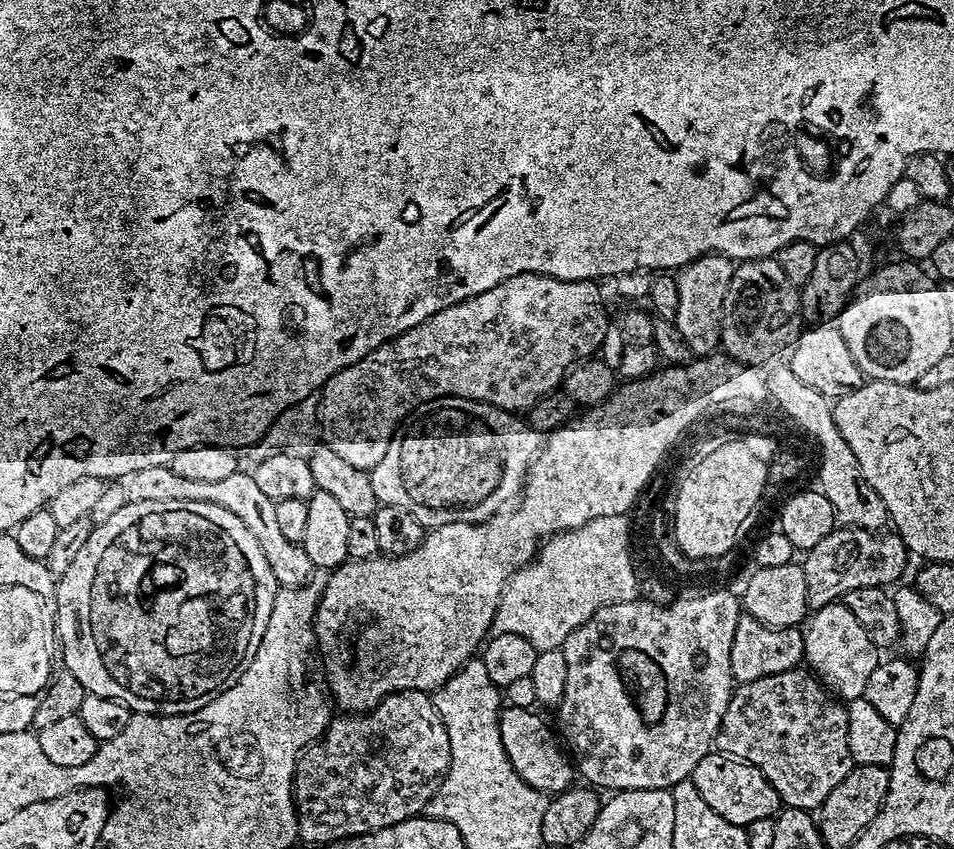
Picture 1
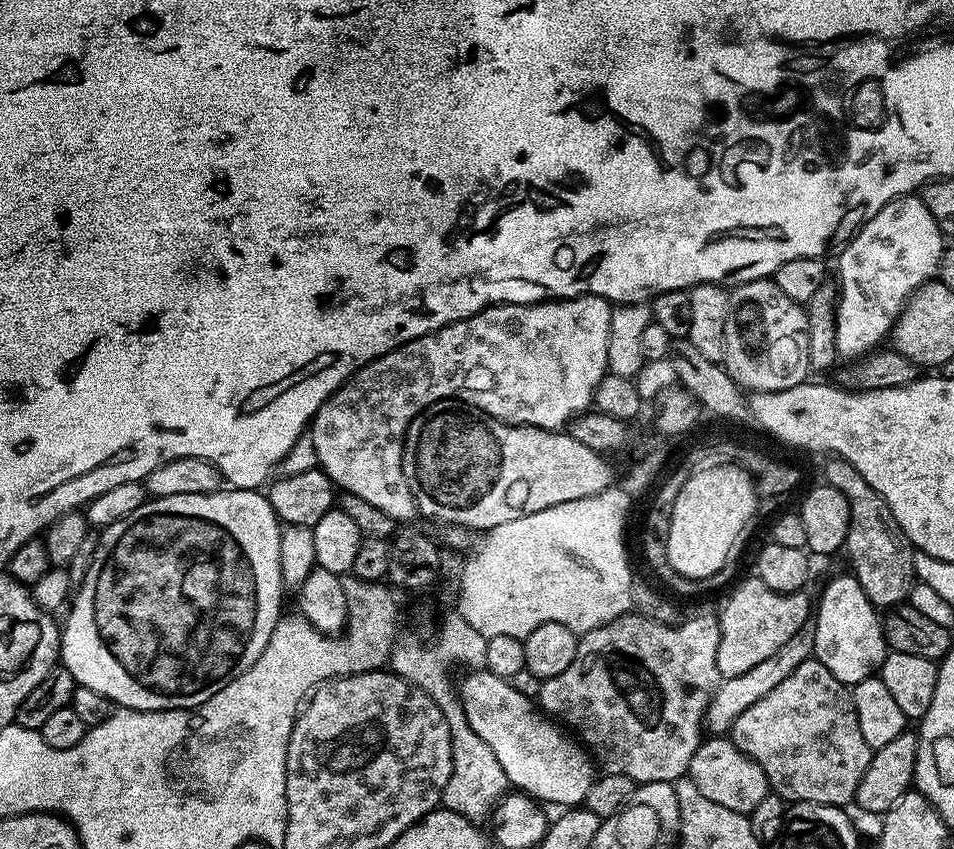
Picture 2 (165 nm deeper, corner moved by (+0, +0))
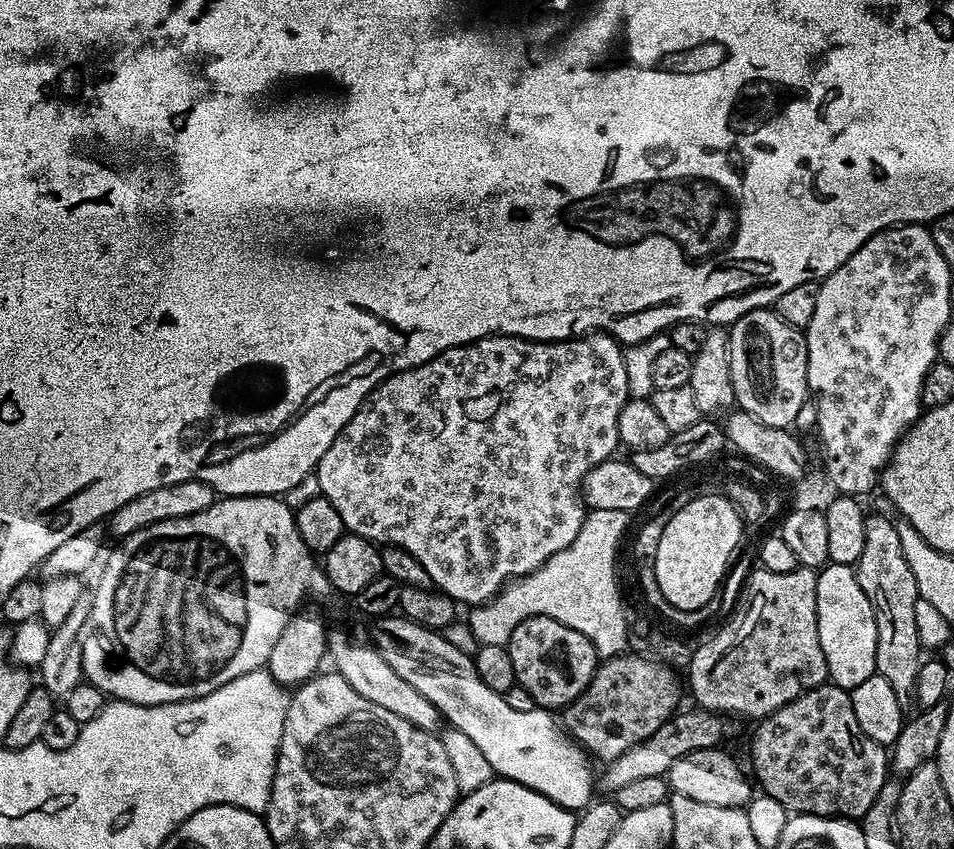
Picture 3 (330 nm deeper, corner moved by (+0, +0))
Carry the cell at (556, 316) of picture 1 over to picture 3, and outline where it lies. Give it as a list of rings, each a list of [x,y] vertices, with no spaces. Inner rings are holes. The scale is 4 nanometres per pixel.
[[[590,332],[582,336],[573,336],[571,340],[551,340],[550,342],[523,340],[517,336],[487,336],[481,340],[475,340],[472,344],[463,344],[457,348],[446,350],[442,354],[430,358],[430,362],[426,362],[422,366],[414,366],[410,370],[402,370],[394,373],[393,376],[387,376],[365,398],[362,406],[358,406],[354,418],[350,418],[350,422],[346,422],[346,426],[340,431],[338,438],[334,438],[334,442],[330,442],[330,450],[326,450],[326,454],[322,454],[322,458],[316,463],[314,475],[320,483],[320,495],[328,499],[334,506],[334,510],[338,510],[338,514],[342,514],[342,522],[351,535],[366,538],[377,546],[391,546],[406,550],[422,564],[422,570],[426,570],[429,581],[445,596],[449,596],[460,606],[464,606],[464,604],[479,606],[488,603],[509,581],[519,580],[521,576],[528,576],[534,570],[538,570],[551,556],[558,554],[558,550],[566,550],[566,546],[570,546],[570,542],[574,542],[574,538],[578,538],[578,530],[582,530],[582,522],[586,515],[586,505],[582,495],[584,479],[586,474],[590,474],[590,470],[594,470],[594,466],[613,459],[617,455],[616,448],[621,447],[620,435],[618,434],[618,414],[629,398],[628,387],[626,386],[624,348],[620,341],[608,335],[607,332]]]

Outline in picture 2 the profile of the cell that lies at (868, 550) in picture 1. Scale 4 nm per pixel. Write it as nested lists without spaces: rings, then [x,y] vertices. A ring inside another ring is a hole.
[[[806,626],[794,638],[790,638],[790,642],[786,642],[786,646],[774,650],[774,654],[770,654],[770,658],[766,658],[766,662],[760,662],[753,669],[746,670],[746,674],[721,679],[720,686],[710,698],[710,706],[704,715],[704,728],[712,731],[709,733],[716,738],[731,733],[734,722],[738,722],[738,718],[746,710],[750,710],[750,706],[754,706],[754,702],[761,701],[766,694],[770,694],[770,690],[774,690],[774,686],[779,686],[789,674],[794,674],[794,670],[798,670],[798,666],[802,666],[802,662],[810,659],[813,655],[813,646],[812,628]]]

